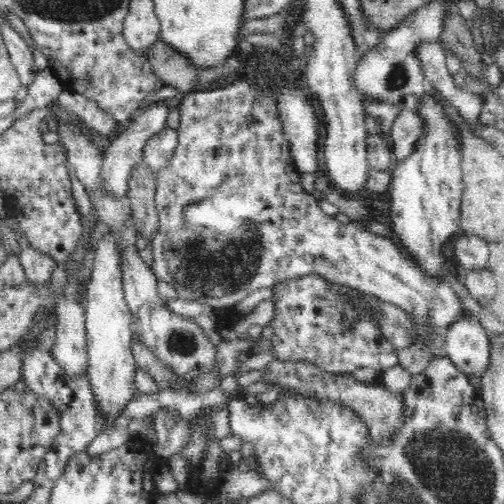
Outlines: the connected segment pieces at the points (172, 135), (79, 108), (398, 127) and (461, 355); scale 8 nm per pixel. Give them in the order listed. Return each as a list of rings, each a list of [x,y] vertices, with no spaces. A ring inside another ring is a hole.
[[[163,128],[160,134],[150,137],[144,145],[143,162],[150,167],[150,171],[156,172],[170,166],[170,160],[174,156],[178,146],[177,129]]]
[[[63,89],[55,104],[57,108],[76,115],[86,128],[90,128],[90,132],[106,138],[116,136],[116,130],[120,124],[116,123],[114,117],[100,108],[94,100]]]
[[[401,109],[394,117],[391,133],[387,136],[395,156],[394,161],[402,162],[408,156],[412,156],[414,145],[424,133],[422,117],[414,111]]]
[[[464,313],[446,331],[446,355],[466,374],[482,376],[489,367],[491,340],[477,316]]]

